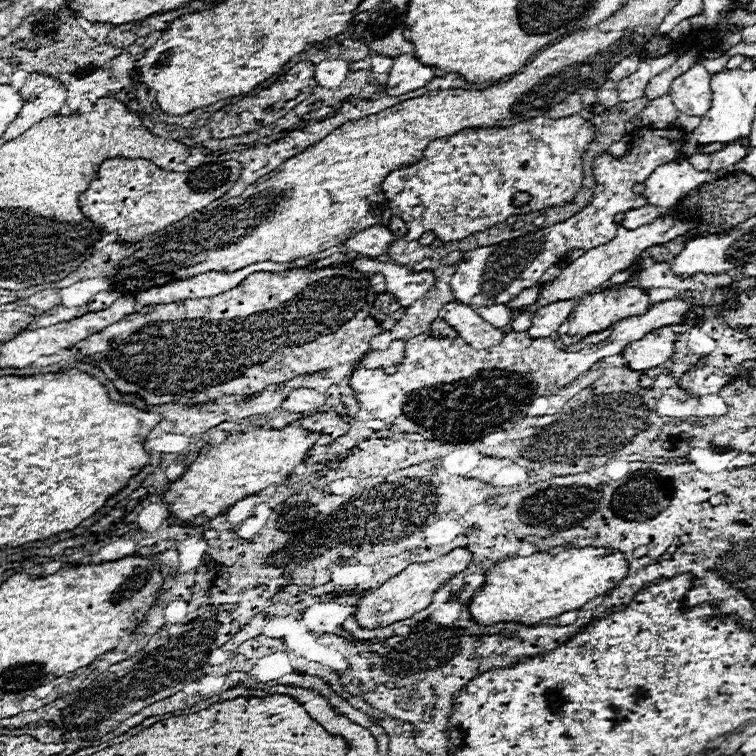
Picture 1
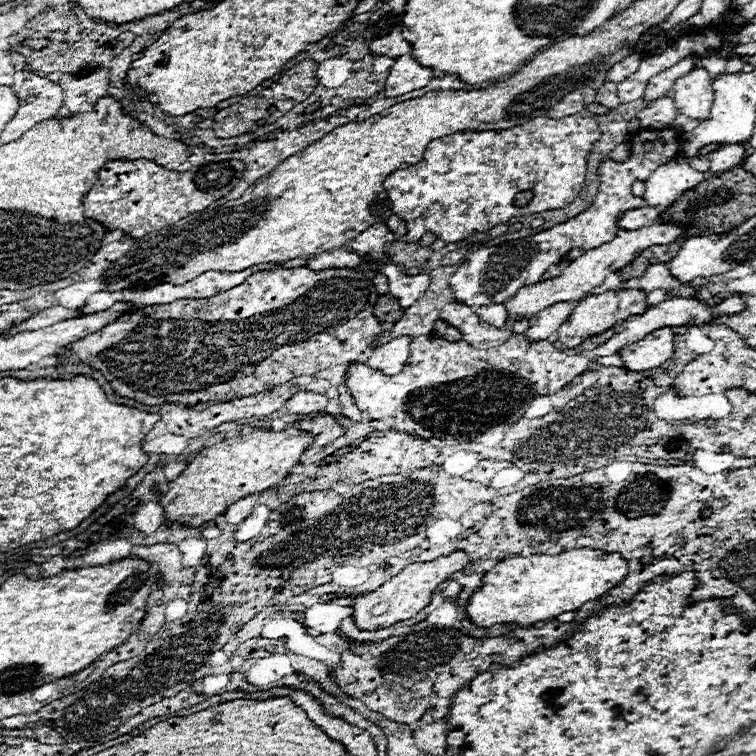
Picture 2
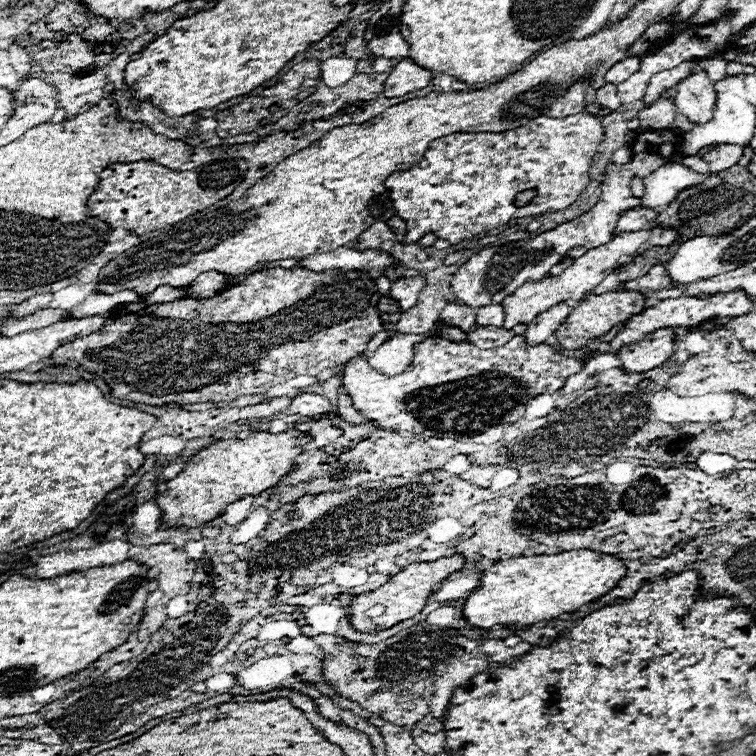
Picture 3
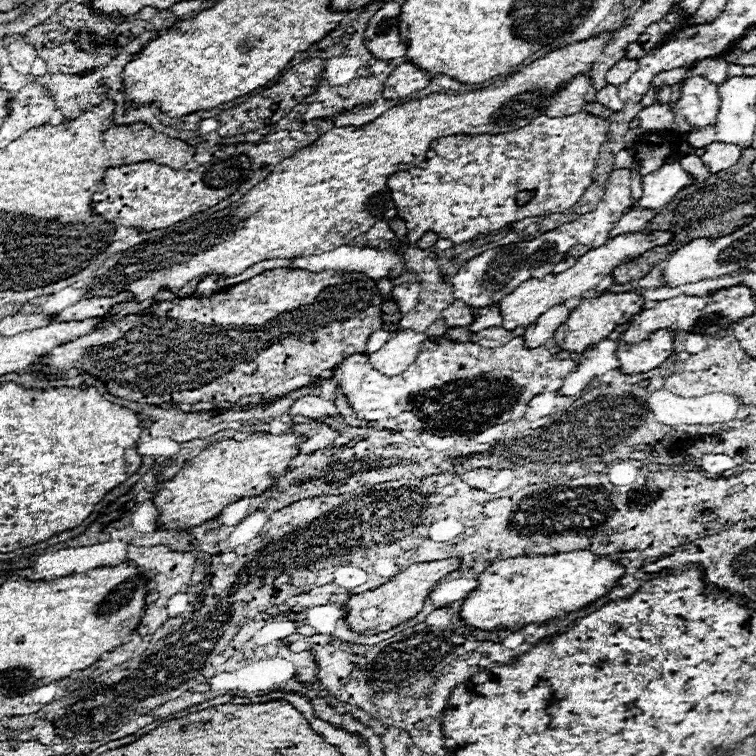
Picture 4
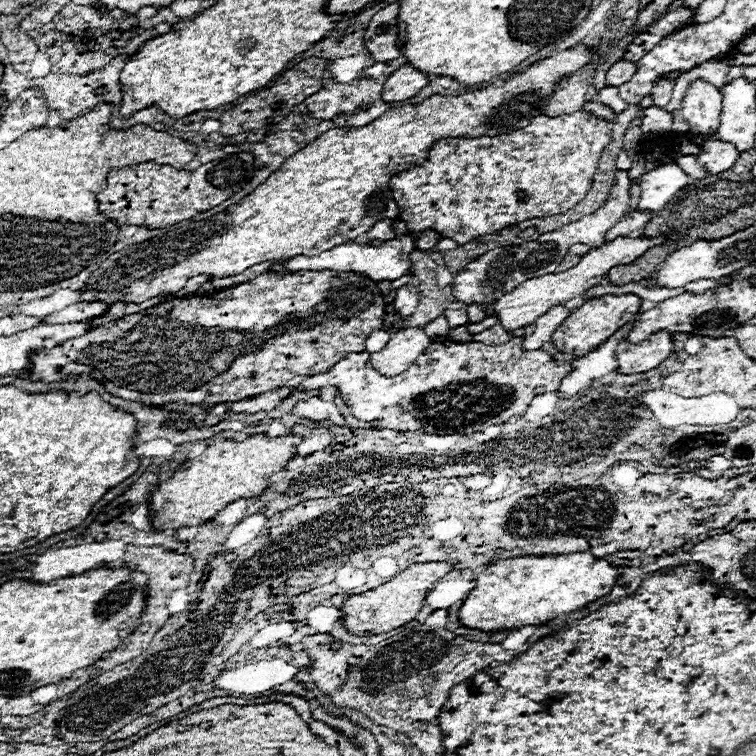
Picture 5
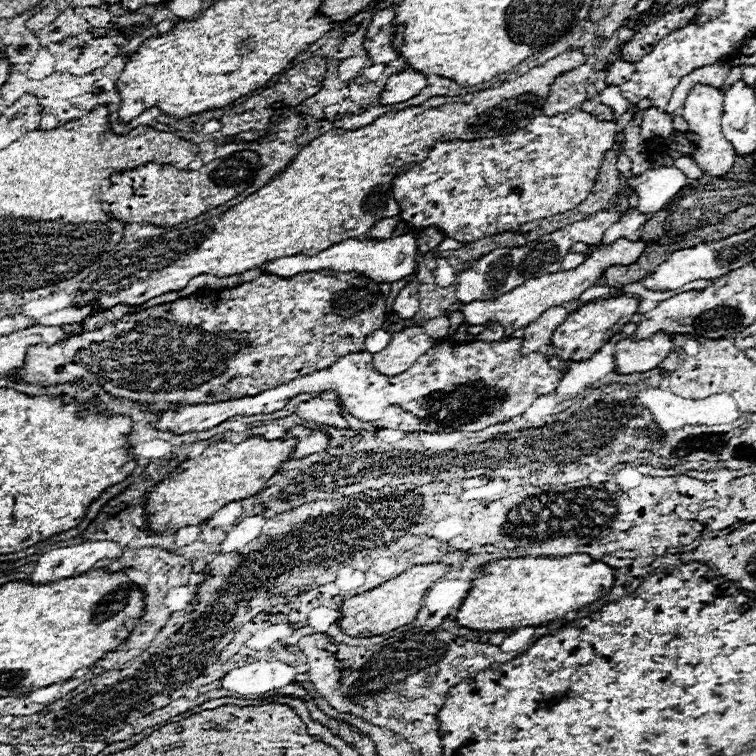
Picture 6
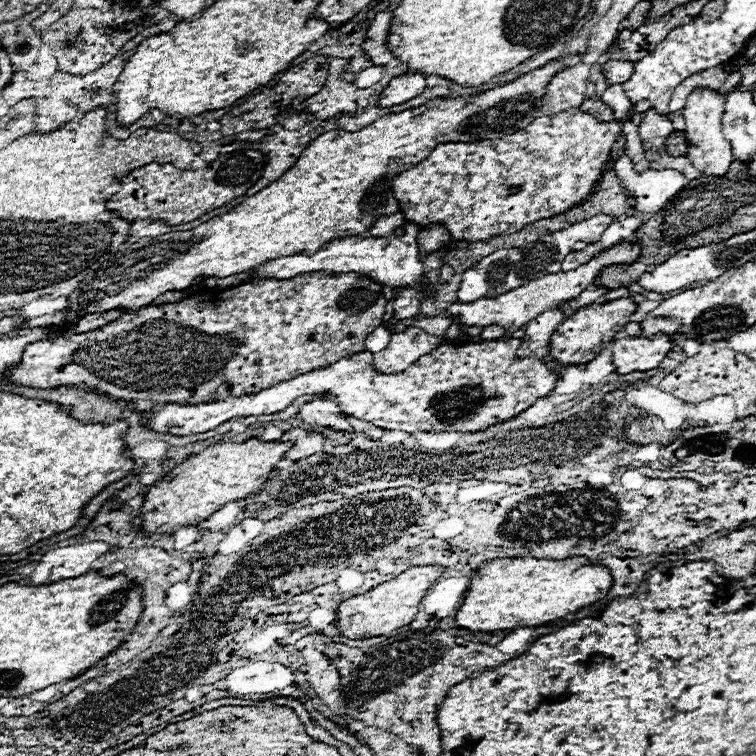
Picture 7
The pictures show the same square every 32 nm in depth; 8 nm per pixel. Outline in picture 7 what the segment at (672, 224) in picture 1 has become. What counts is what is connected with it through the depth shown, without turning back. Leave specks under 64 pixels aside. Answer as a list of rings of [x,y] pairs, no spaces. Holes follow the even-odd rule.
[[[618,242],[614,248],[606,250],[606,252],[600,252],[596,258],[592,258],[590,262],[586,262],[582,268],[576,268],[572,272],[558,272],[558,274],[548,274],[548,276],[542,276],[542,278],[536,278],[536,280],[530,280],[526,282],[524,286],[520,288],[514,288],[512,292],[506,292],[504,296],[496,296],[496,298],[480,298],[480,300],[474,300],[474,302],[468,302],[468,304],[450,304],[446,310],[444,310],[444,316],[446,318],[454,318],[458,316],[460,320],[460,326],[478,326],[478,328],[486,328],[486,326],[492,326],[492,324],[498,324],[502,328],[506,328],[506,332],[514,332],[518,330],[520,326],[526,326],[530,320],[534,320],[536,316],[540,316],[540,312],[546,312],[548,308],[554,308],[554,306],[560,306],[562,302],[568,302],[572,298],[576,298],[580,292],[584,292],[592,282],[594,278],[598,276],[598,272],[602,268],[606,268],[608,264],[628,264],[628,262],[634,262],[640,254],[640,246],[630,246],[628,242]]]

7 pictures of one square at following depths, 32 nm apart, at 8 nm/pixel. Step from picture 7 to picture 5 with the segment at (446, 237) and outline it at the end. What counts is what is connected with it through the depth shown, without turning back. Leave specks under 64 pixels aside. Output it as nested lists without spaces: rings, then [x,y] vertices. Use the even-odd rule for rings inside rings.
[[[424,230],[420,236],[418,236],[418,240],[416,240],[416,248],[418,250],[430,250],[430,248],[434,248],[438,242],[440,242],[440,234],[436,232],[436,230]]]

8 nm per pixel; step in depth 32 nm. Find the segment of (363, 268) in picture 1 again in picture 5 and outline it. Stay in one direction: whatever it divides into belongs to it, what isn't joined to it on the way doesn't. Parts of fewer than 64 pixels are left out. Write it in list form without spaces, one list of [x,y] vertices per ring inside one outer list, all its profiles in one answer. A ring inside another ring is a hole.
[[[406,284],[402,288],[396,290],[396,298],[394,298],[394,308],[400,312],[402,318],[408,318],[410,314],[414,314],[418,306],[418,288],[412,284]]]

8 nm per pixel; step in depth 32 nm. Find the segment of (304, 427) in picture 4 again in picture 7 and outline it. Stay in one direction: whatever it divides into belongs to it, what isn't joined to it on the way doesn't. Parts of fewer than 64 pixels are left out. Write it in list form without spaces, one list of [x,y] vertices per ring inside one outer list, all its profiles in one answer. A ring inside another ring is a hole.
[[[302,428],[288,430],[280,438],[280,442],[294,442],[292,448],[284,456],[288,460],[304,460],[316,452],[322,452],[322,448],[324,448],[324,440],[320,434],[310,432],[310,430],[302,430]]]

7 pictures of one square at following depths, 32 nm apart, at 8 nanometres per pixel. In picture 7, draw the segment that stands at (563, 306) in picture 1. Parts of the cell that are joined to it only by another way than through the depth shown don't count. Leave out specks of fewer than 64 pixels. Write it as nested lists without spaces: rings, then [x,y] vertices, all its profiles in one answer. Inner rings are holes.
[[[548,310],[548,312],[542,312],[540,316],[536,316],[536,320],[532,320],[532,324],[526,326],[522,346],[516,354],[520,358],[524,358],[524,356],[530,356],[536,348],[548,346],[550,336],[552,336],[552,332],[556,332],[560,322],[564,322],[564,312],[562,310]]]

